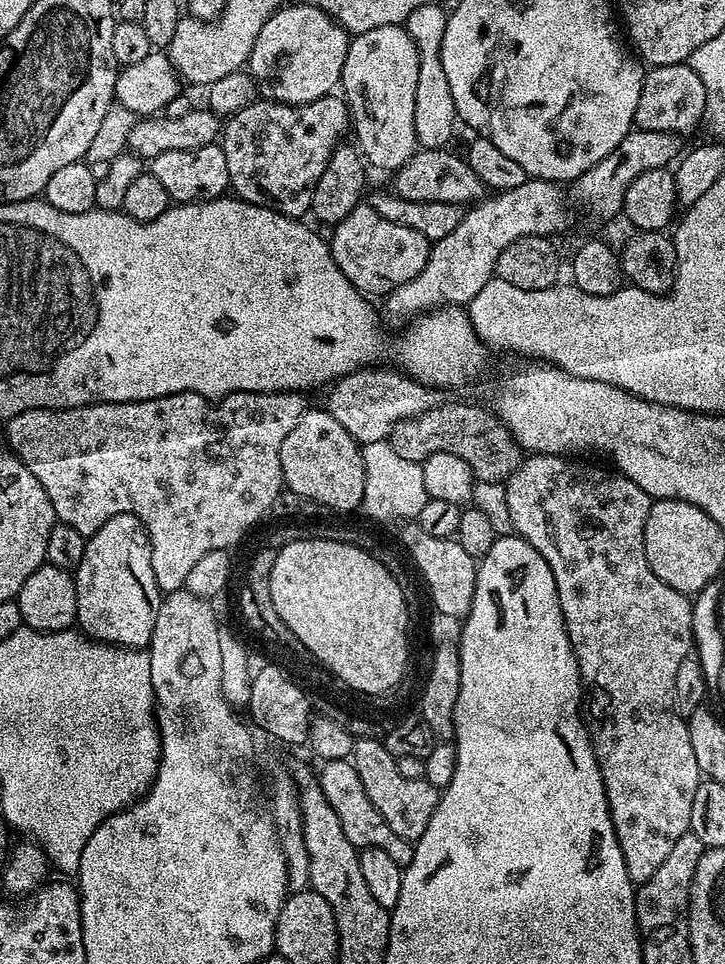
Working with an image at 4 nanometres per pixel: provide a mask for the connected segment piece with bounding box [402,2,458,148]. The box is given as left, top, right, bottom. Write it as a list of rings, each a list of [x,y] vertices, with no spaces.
[[[429,2],[414,10],[414,14],[410,14],[410,18],[406,18],[402,25],[420,54],[418,86],[414,89],[414,132],[420,148],[448,148],[458,125],[454,94],[450,94],[450,82],[446,79],[446,70],[442,70],[440,57],[447,21],[448,12],[440,9],[436,2]]]

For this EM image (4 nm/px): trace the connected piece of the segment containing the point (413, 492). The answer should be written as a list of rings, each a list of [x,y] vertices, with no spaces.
[[[379,440],[363,445],[362,462],[366,474],[362,512],[376,520],[408,520],[419,517],[426,506],[428,491],[422,478],[422,463],[402,458],[388,440]]]

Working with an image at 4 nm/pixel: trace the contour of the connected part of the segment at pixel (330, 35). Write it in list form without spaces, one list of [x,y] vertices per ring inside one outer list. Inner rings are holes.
[[[302,2],[285,3],[262,26],[246,71],[256,81],[261,97],[283,104],[309,104],[339,85],[349,39],[344,27],[322,10]]]

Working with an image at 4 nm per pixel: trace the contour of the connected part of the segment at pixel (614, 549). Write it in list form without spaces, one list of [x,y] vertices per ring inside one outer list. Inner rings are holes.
[[[529,455],[521,459],[518,470],[509,476],[504,488],[504,504],[508,507],[508,516],[512,519],[515,535],[521,536],[542,558],[546,558],[546,566],[550,566],[550,574],[554,574],[554,586],[558,586],[558,602],[562,606],[562,618],[566,626],[566,634],[572,643],[576,661],[580,667],[580,683],[586,697],[586,723],[588,734],[592,737],[592,748],[596,751],[598,766],[602,770],[602,782],[606,786],[606,798],[610,806],[610,818],[614,822],[614,834],[618,834],[618,846],[622,846],[622,858],[626,858],[626,874],[630,874],[633,885],[644,884],[662,866],[666,854],[674,850],[674,842],[682,838],[690,830],[690,810],[694,807],[694,790],[698,790],[702,773],[698,766],[698,758],[694,758],[694,746],[690,746],[690,730],[688,721],[676,713],[674,702],[674,678],[678,675],[678,666],[682,658],[686,658],[694,648],[692,638],[692,606],[693,601],[674,586],[666,586],[654,570],[650,570],[650,562],[646,562],[646,518],[654,503],[652,497],[642,490],[630,478],[607,467],[599,468],[599,463],[585,462],[580,458],[566,456]]]

